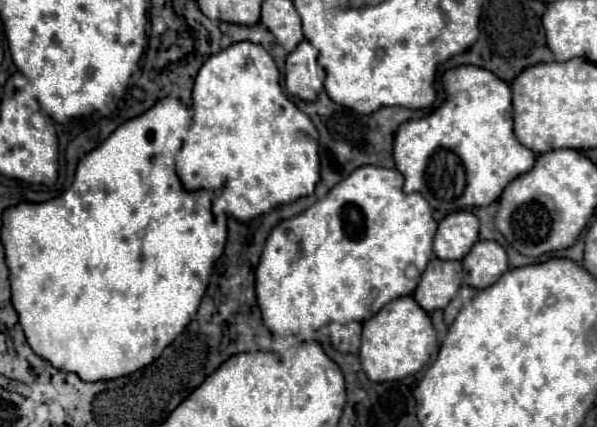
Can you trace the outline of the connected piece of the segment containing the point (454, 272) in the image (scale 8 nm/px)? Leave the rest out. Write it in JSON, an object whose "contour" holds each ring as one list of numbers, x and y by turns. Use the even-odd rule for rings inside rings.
{"contour":[[432,258,424,270,414,300,426,310,442,310,456,296,462,282,462,264,458,260]]}

